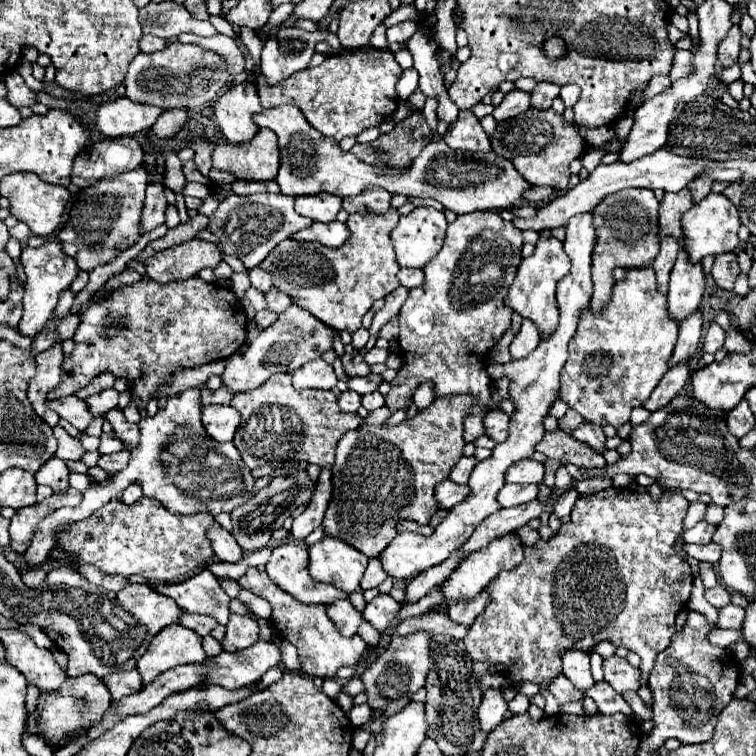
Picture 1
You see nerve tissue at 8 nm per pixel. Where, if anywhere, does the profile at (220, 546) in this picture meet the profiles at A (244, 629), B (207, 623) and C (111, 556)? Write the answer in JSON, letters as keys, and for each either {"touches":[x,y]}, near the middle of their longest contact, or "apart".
{"A":"apart","B":"apart","C":{"touches":[209,539]}}

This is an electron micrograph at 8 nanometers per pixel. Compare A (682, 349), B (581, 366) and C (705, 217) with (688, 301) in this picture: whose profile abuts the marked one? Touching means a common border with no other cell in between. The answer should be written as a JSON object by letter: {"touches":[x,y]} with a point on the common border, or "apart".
{"A":{"touches":[688,316]},"B":{"touches":[669,313]},"C":{"touches":[686,259]}}

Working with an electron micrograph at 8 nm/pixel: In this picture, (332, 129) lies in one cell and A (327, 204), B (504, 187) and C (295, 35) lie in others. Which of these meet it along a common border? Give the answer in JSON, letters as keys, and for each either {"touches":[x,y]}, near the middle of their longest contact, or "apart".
{"A":"apart","B":{"touches":[305,119]},"C":{"touches":[280,80]}}

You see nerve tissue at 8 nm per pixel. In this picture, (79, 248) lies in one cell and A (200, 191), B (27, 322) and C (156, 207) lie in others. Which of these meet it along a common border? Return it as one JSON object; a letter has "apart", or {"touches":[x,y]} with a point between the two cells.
{"A":"apart","B":{"touches":[67,253]},"C":{"touches":[142,208]}}

